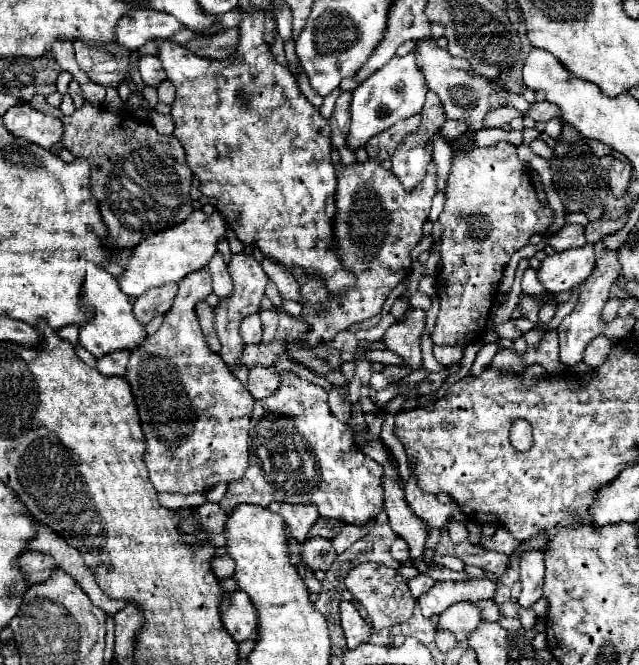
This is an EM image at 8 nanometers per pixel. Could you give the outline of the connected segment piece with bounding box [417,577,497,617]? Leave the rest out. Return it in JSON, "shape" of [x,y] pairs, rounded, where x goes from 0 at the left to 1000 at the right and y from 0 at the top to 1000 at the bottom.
{"shape":[[[734,868],[731,874],[687,874],[678,886],[656,898],[656,913],[665,928],[678,928],[693,922],[703,910],[718,904],[756,904],[772,901],[778,892],[778,877],[762,868]]]}

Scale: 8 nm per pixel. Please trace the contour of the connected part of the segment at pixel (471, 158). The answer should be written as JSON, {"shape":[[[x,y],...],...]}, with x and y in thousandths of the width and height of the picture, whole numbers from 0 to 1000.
{"shape":[[[793,212],[772,221],[743,221],[734,233],[712,233],[700,269],[696,314],[687,323],[687,335],[696,347],[690,353],[690,411],[684,414],[684,447],[690,468],[674,504],[681,519],[731,519],[753,507],[772,462],[772,447],[787,417],[787,405],[793,402],[800,383],[822,371],[831,353],[853,350],[859,344],[865,317],[856,308],[844,308],[831,263],[818,254],[822,251],[809,239],[809,221]]]}

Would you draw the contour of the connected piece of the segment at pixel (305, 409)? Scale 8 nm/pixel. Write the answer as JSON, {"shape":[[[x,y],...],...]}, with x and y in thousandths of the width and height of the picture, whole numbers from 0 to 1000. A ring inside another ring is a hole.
{"shape":[[[443,558],[443,573],[449,573],[449,579],[443,579],[437,591],[399,603],[390,645],[390,702],[380,720],[358,726],[358,738],[343,759],[352,765],[352,771],[365,771],[368,759],[377,756],[393,756],[405,762],[418,762],[424,753],[477,759],[487,756],[499,762],[499,774],[505,780],[524,780],[549,789],[574,789],[599,765],[599,702],[559,675],[549,642],[543,636],[534,636],[518,621],[509,585],[471,573],[449,558]]]}

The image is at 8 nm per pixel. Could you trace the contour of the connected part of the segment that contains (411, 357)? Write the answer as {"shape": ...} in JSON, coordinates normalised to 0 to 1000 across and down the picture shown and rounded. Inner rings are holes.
{"shape":[[[643,465],[643,474],[618,486],[603,501],[603,519],[634,540],[634,549],[656,555],[659,549],[659,504],[665,495],[665,468]]]}

